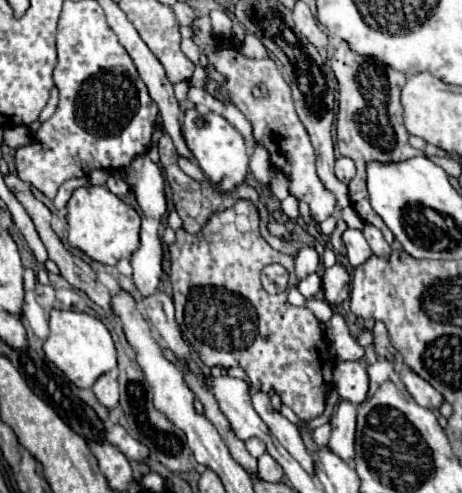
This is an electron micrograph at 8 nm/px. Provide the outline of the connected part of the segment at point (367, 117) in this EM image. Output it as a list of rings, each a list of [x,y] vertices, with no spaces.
[[[340,42],[338,50],[334,52],[330,66],[338,80],[340,90],[340,102],[338,102],[338,150],[342,156],[348,156],[356,164],[356,176],[350,182],[350,202],[352,208],[358,212],[358,216],[380,228],[386,242],[394,242],[394,234],[386,228],[382,218],[372,210],[366,190],[366,162],[380,160],[380,162],[400,162],[408,160],[412,156],[418,156],[418,150],[414,150],[408,144],[408,132],[402,118],[402,104],[400,104],[400,92],[406,84],[406,76],[402,72],[396,72],[388,66],[378,64],[372,58],[354,54],[346,42]]]

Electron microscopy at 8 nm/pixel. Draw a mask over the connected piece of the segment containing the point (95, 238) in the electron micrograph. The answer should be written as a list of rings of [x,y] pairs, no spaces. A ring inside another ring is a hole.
[[[82,186],[74,190],[68,202],[68,242],[82,250],[96,262],[114,266],[120,258],[130,258],[138,248],[140,216],[134,208],[124,204],[122,198],[112,194],[106,186]]]

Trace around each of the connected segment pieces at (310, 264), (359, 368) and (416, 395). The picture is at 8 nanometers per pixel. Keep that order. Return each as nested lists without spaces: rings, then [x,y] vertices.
[[[306,246],[298,252],[298,256],[296,256],[296,276],[300,280],[314,274],[318,270],[318,266],[320,266],[320,256],[314,248]]]
[[[336,362],[334,364],[334,390],[342,400],[360,404],[368,394],[368,374],[362,362]]]
[[[406,370],[406,374],[402,376],[402,382],[406,386],[406,390],[412,394],[412,398],[420,404],[420,406],[426,406],[430,410],[436,410],[440,408],[442,404],[442,394],[438,394],[424,378],[420,378],[418,374],[414,374],[412,370]]]

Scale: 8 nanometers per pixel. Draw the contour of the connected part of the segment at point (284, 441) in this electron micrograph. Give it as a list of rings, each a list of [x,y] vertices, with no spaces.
[[[256,392],[252,396],[252,404],[254,404],[254,410],[258,412],[258,416],[264,420],[264,424],[268,426],[268,430],[276,436],[276,440],[290,452],[290,456],[294,460],[300,462],[300,466],[308,472],[308,474],[314,474],[314,464],[312,464],[312,456],[310,452],[306,450],[302,438],[300,438],[300,432],[298,428],[288,422],[280,412],[276,412],[270,404],[270,396],[266,392]]]

